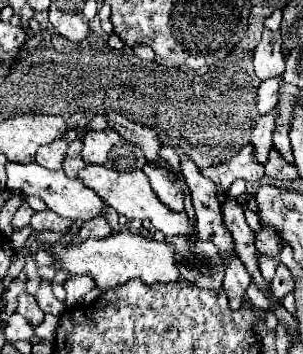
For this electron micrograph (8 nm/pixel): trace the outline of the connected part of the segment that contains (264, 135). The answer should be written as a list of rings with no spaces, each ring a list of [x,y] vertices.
[[[277,107],[271,109],[269,113],[265,115],[259,115],[255,127],[253,127],[253,135],[251,135],[251,143],[255,145],[255,157],[259,159],[259,163],[265,163],[267,161],[267,153],[273,145],[271,141],[271,135],[273,135],[273,129],[275,129],[275,119],[277,119]]]

